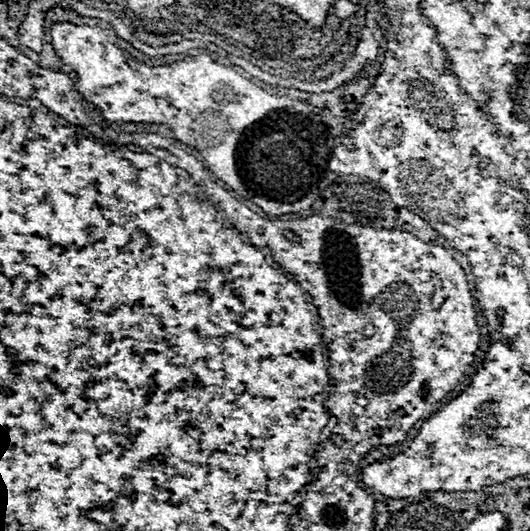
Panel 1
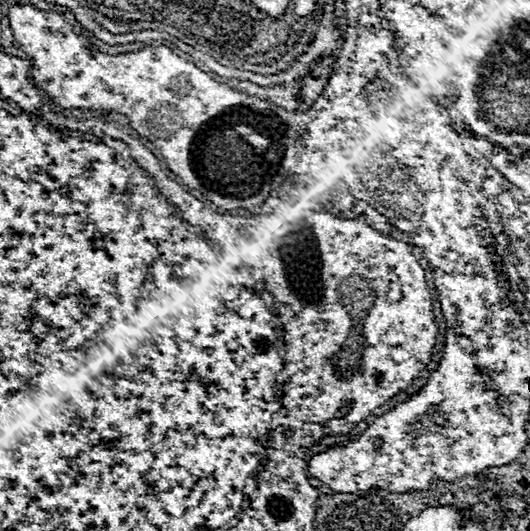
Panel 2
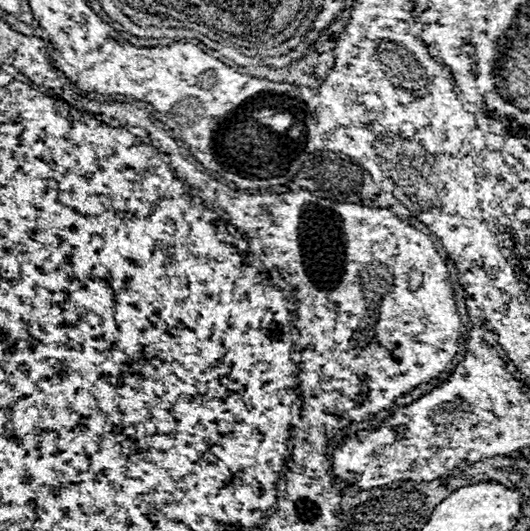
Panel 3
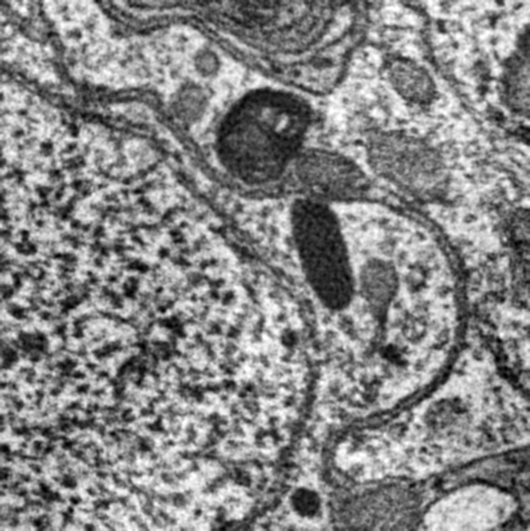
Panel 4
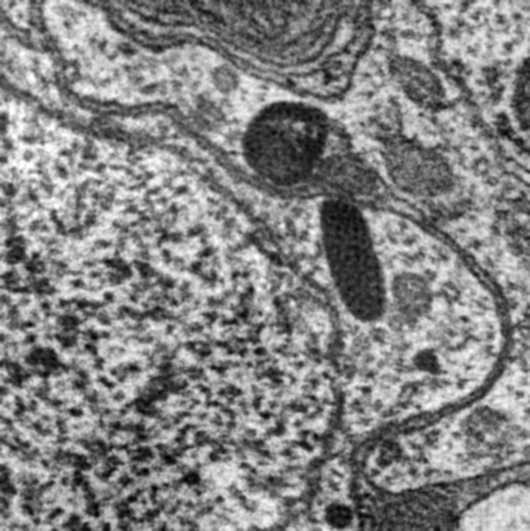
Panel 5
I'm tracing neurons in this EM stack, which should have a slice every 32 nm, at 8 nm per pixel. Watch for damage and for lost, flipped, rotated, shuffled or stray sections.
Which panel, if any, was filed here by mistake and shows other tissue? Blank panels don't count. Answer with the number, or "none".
none

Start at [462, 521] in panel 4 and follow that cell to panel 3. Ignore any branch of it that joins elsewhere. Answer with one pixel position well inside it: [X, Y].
[470, 521]

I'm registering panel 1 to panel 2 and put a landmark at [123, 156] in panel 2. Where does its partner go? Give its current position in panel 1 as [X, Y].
[170, 165]

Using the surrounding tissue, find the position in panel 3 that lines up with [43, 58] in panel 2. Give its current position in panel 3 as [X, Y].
[65, 42]

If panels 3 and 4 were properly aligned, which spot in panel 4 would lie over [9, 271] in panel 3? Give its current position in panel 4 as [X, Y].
[6, 285]

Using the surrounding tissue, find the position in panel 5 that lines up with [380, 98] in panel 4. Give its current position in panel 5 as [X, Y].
[394, 107]

